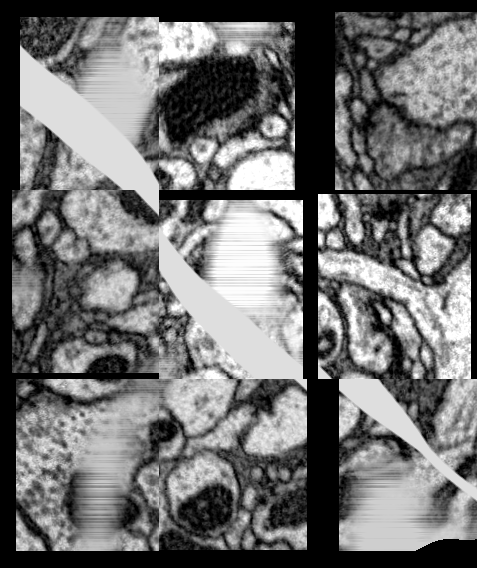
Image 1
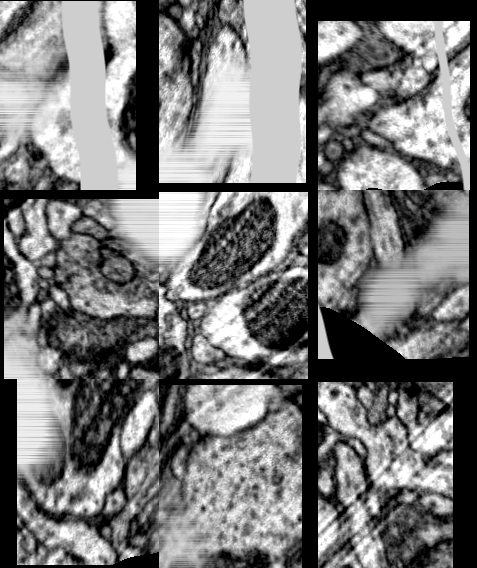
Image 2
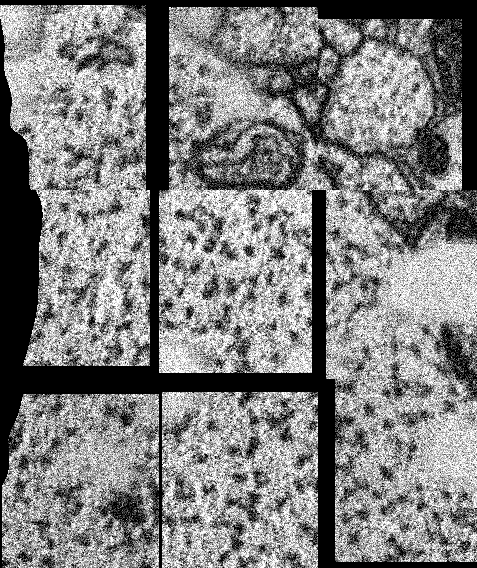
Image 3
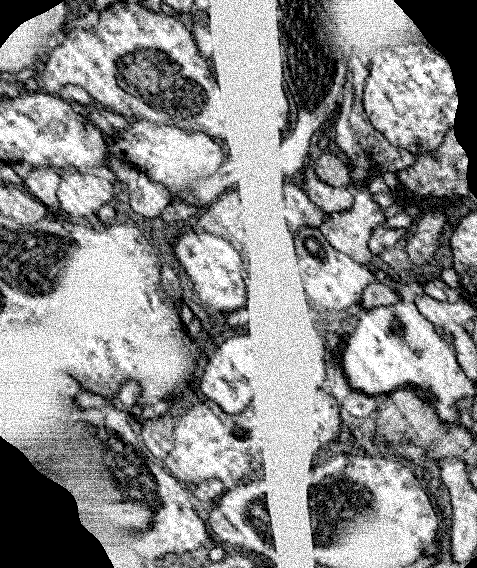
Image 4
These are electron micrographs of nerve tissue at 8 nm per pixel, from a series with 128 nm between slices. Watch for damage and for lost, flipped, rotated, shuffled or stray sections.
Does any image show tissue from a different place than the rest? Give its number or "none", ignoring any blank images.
3

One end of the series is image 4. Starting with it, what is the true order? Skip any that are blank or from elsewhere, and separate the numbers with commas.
4, 2, 1

